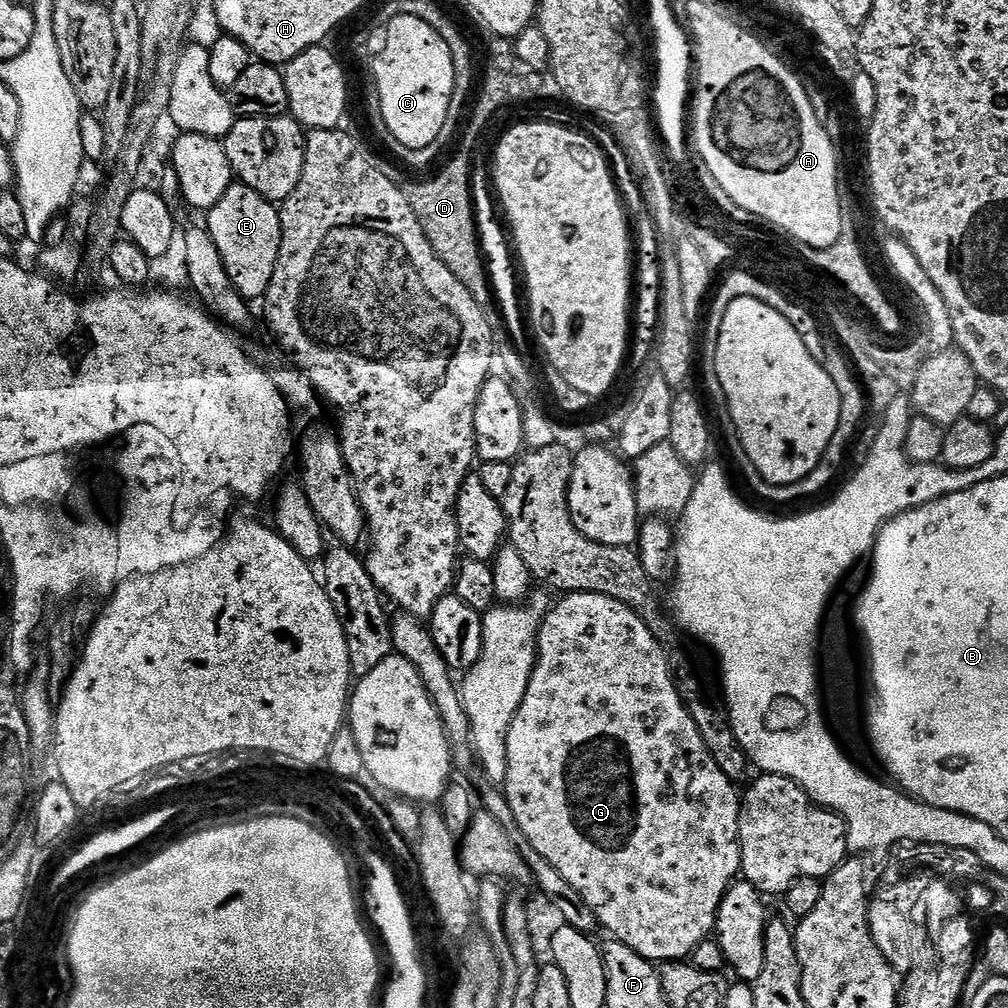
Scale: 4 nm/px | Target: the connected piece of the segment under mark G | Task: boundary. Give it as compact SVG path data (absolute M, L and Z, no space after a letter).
M569 592L561 595L556 605L547 609L544 620L540 624L540 638L538 641L538 651L536 653L536 665L532 671L530 682L526 686L526 698L522 698L522 702L518 706L518 710L514 714L514 718L510 722L510 730L506 738L506 762L508 769L506 770L506 778L502 785L502 791L506 799L510 802L510 810L514 810L514 818L516 824L520 828L520 836L528 839L528 848L538 853L542 858L546 858L546 862L550 862L550 866L554 866L554 870L558 870L558 874L562 874L562 878L566 878L566 882L570 882L570 886L574 886L574 890L578 890L578 894L582 894L582 898L586 902L586 906L590 906L590 910L594 910L596 919L601 929L612 932L615 939L625 943L626 946L636 951L642 958L651 962L684 962L693 955L693 952L704 940L709 939L716 930L716 916L720 913L720 907L724 901L724 895L727 894L729 888L732 887L734 881L741 875L740 870L740 801L741 793L736 793L737 785L730 779L726 778L726 774L722 774L722 770L718 770L718 762L714 762L714 758L710 754L710 750L706 750L706 742L702 742L702 734L698 734L698 726L694 722L694 718L690 714L688 707L682 702L682 698L676 689L676 680L672 676L672 671L668 665L668 654L664 651L659 642L654 638L654 634L650 634L650 630L646 626L646 622L642 618L638 618L638 614L634 614L634 610L630 610L630 606L626 606L622 602L618 602L614 598L610 598L606 594L598 594L597 592Z

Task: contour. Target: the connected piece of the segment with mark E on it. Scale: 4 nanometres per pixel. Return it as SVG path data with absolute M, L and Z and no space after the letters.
M234 182L226 194L222 194L220 201L207 209L206 216L208 233L214 238L214 246L218 246L218 254L222 254L230 282L234 282L240 295L245 298L263 297L279 258L280 213L277 205L250 190L250 186Z

